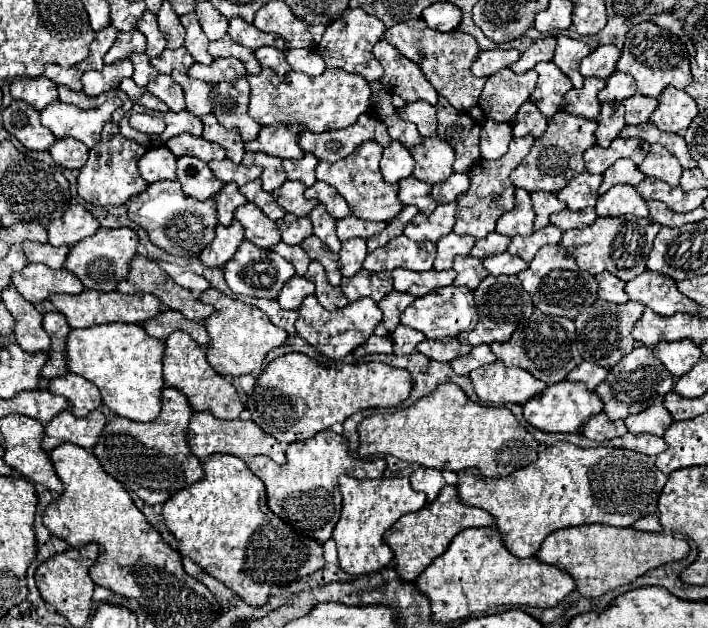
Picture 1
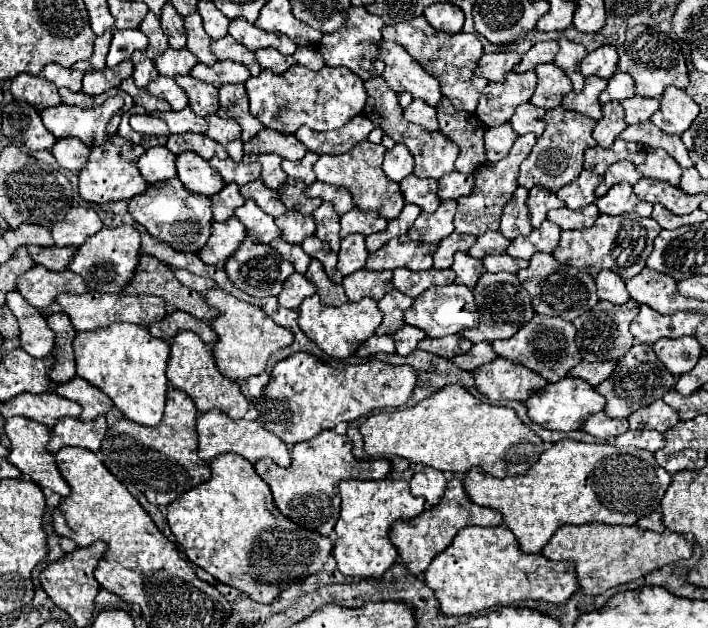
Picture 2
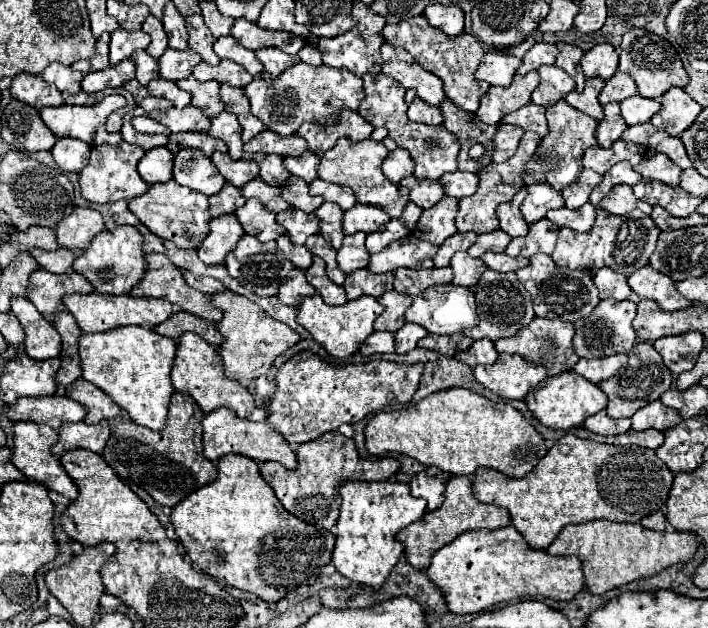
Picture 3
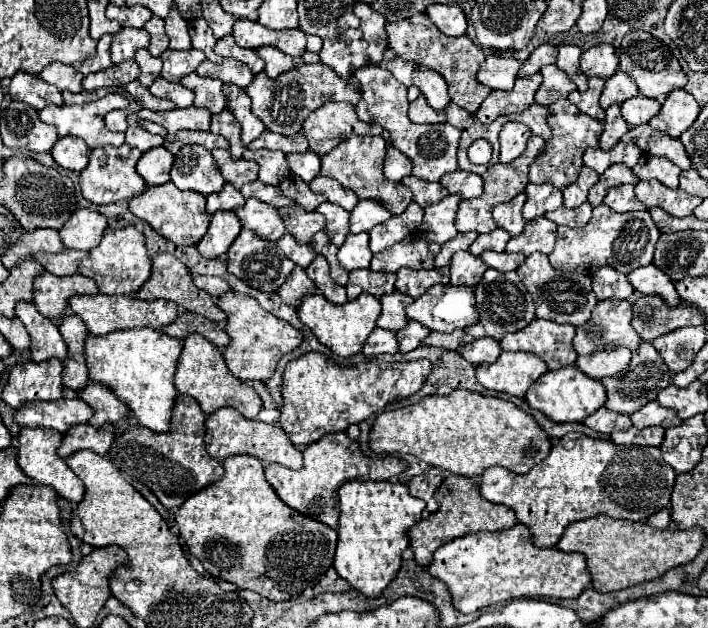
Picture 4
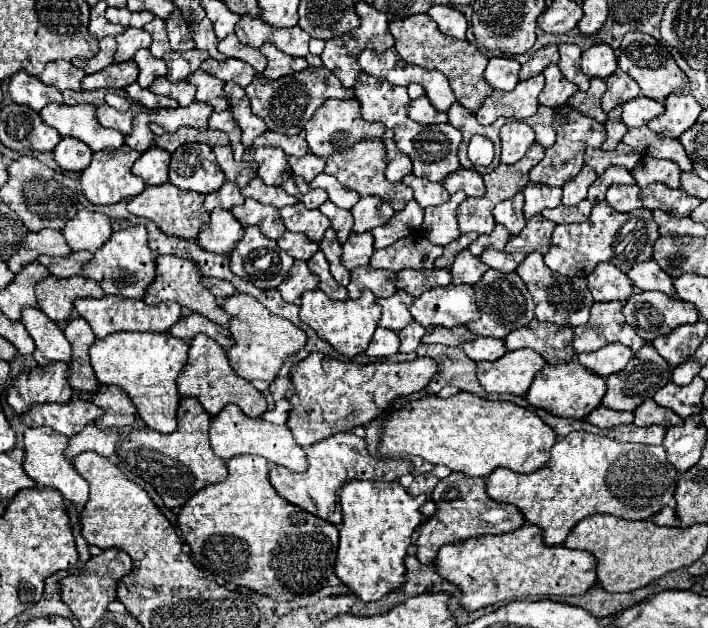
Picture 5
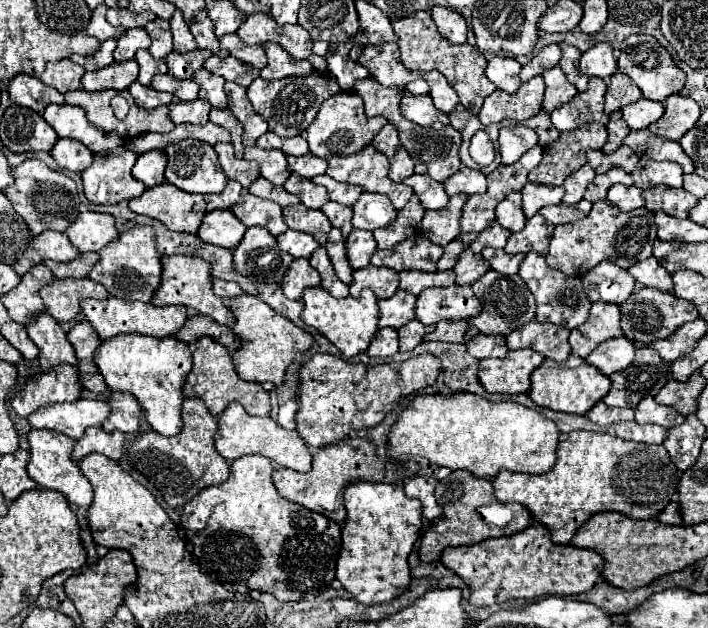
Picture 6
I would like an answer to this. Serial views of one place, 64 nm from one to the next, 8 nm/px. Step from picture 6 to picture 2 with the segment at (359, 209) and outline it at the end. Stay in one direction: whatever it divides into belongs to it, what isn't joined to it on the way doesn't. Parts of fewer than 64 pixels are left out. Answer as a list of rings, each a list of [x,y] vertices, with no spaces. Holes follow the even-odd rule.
[[[352,208],[350,212],[340,216],[340,236],[346,238],[350,234],[362,234],[370,236],[374,232],[386,230],[388,220],[382,220],[380,216],[366,216],[366,212],[358,212],[358,208]]]

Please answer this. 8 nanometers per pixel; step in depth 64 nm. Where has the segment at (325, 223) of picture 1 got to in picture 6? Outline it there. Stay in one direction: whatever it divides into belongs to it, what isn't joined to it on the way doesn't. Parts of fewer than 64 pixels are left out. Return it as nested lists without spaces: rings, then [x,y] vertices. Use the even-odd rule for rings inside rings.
[[[326,202],[322,208],[320,208],[328,220],[332,222],[332,226],[340,228],[342,236],[346,238],[352,230],[352,208],[346,208],[344,204],[334,204],[334,202]]]

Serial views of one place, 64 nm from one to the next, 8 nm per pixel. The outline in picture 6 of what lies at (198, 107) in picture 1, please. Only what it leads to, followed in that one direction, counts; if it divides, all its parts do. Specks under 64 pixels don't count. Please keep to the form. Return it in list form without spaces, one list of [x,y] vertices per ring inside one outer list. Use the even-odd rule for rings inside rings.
[[[200,68],[198,72],[194,72],[192,80],[200,86],[200,92],[198,92],[198,98],[202,100],[208,100],[214,108],[228,108],[228,98],[226,98],[226,92],[224,92],[224,80],[210,74],[206,68]]]

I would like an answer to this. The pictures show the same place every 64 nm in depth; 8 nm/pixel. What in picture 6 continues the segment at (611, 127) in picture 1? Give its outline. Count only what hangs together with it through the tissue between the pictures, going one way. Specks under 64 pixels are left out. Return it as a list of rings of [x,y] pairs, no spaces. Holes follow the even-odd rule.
[[[620,110],[610,114],[610,122],[608,122],[606,128],[608,128],[608,142],[606,142],[606,146],[602,150],[604,152],[614,152],[622,144],[622,140],[630,134],[630,128],[622,120],[622,112]]]

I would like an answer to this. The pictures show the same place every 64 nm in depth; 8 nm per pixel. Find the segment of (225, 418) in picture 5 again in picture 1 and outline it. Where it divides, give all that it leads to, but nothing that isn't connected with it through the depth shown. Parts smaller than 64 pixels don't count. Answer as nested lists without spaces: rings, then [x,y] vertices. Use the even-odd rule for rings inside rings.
[[[194,412],[190,422],[188,422],[188,432],[186,432],[186,442],[190,446],[190,452],[204,460],[210,454],[222,452],[222,454],[232,454],[238,456],[242,460],[250,460],[252,456],[264,454],[270,456],[276,464],[284,464],[286,456],[284,456],[284,448],[278,444],[278,440],[274,440],[274,436],[268,436],[266,432],[262,432],[254,422],[242,422],[242,420],[218,420],[214,416],[210,416],[210,412]]]

